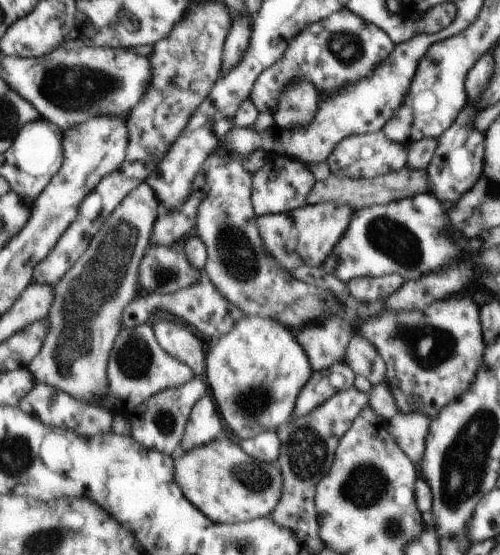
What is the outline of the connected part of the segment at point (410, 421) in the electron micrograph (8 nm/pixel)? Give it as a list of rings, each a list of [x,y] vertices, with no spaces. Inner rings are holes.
[[[398,411],[388,420],[388,432],[405,455],[417,465],[425,449],[429,418],[420,413]]]

